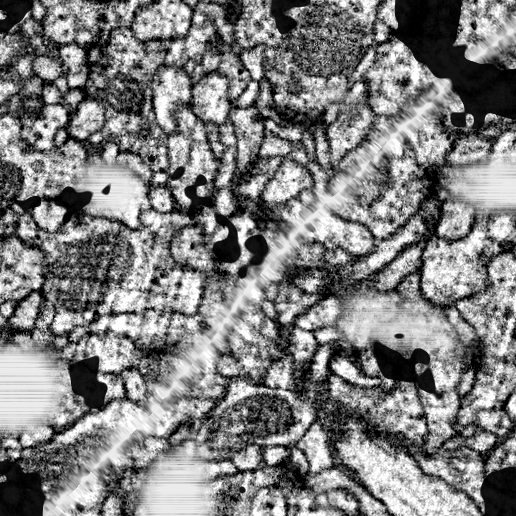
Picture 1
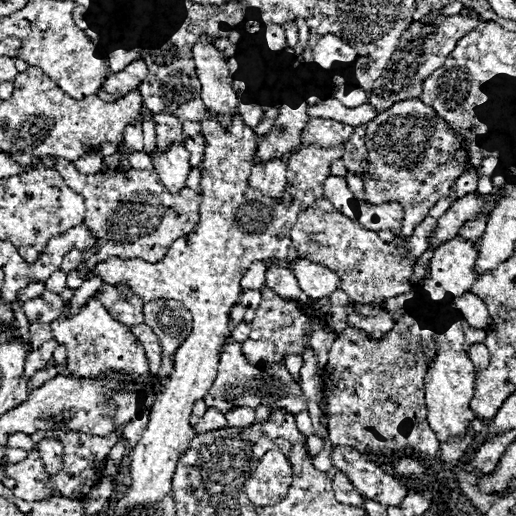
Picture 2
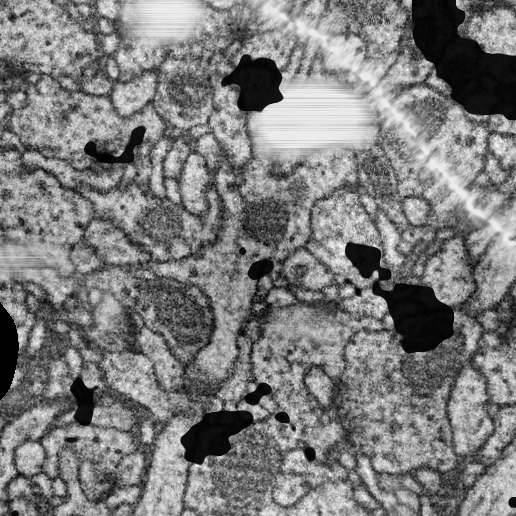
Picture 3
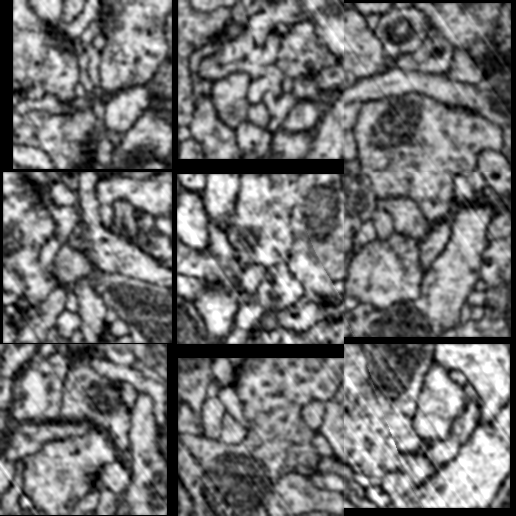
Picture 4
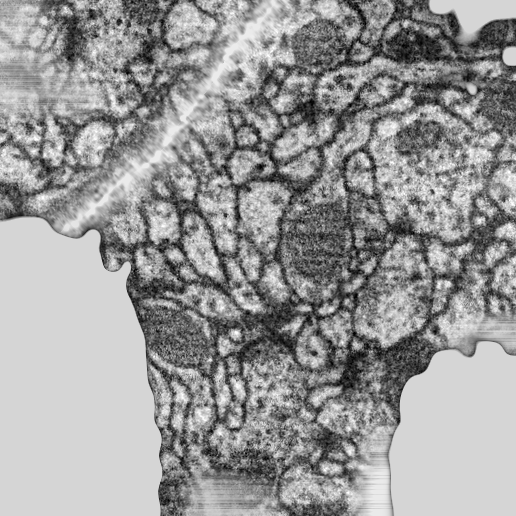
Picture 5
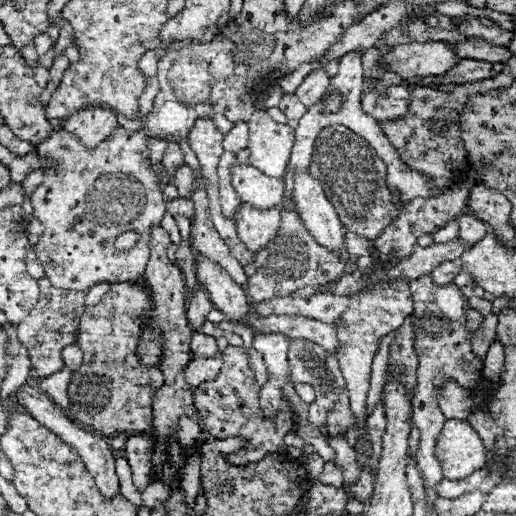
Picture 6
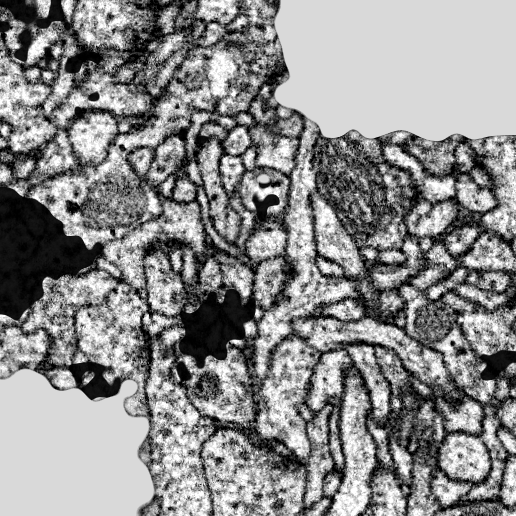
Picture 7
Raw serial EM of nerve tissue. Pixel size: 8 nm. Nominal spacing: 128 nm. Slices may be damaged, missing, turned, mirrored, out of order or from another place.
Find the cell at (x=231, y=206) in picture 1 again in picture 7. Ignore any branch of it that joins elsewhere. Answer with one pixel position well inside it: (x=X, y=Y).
(x=332, y=240)

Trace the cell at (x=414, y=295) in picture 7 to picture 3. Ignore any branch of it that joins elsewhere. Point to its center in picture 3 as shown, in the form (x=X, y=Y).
(x=416, y=209)

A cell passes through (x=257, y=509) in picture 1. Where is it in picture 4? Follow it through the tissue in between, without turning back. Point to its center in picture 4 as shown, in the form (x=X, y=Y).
(x=294, y=495)

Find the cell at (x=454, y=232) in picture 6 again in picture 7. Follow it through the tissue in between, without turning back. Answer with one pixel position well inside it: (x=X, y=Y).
(x=438, y=255)

